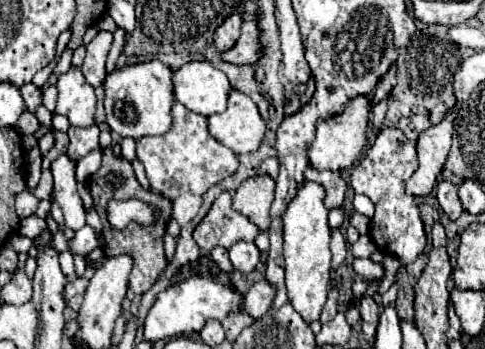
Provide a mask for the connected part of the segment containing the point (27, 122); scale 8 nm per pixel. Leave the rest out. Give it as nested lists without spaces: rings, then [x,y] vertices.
[[[25,112],[21,118],[19,118],[19,122],[17,122],[17,132],[19,134],[35,134],[37,130],[39,130],[39,122],[37,122],[37,118],[31,114],[31,112]]]

